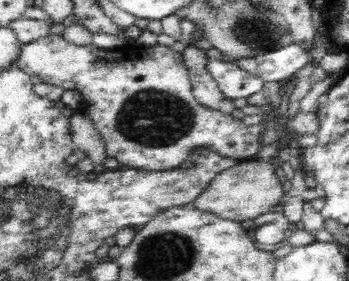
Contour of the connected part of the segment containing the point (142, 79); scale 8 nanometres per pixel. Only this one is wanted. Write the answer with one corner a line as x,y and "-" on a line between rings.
50,34
33,43
22,43
20,50
17,65
26,74
40,76
43,83
58,85
64,90
77,90
81,94
79,110
92,118
104,139
106,155
114,157
120,164
142,171
165,172
177,168
198,149
214,150
220,156
242,161
255,159
264,146
261,136
251,135
242,120
208,108
196,100
183,53
171,47
156,44
151,48
138,48
129,45
110,50
93,44
74,45
62,36

